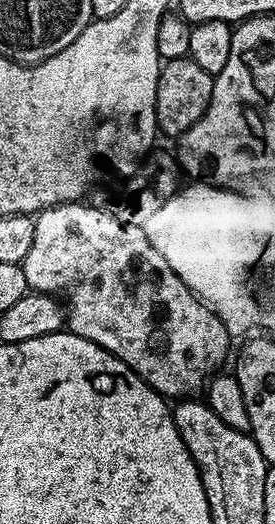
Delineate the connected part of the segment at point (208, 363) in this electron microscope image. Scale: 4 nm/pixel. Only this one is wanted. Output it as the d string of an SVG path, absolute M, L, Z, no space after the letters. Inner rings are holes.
M87 202L55 204L35 216L33 246L22 262L31 292L44 292L65 305L65 324L73 334L111 352L164 398L191 398L222 369L233 337L225 322L203 303L153 250L141 226L122 224Z

